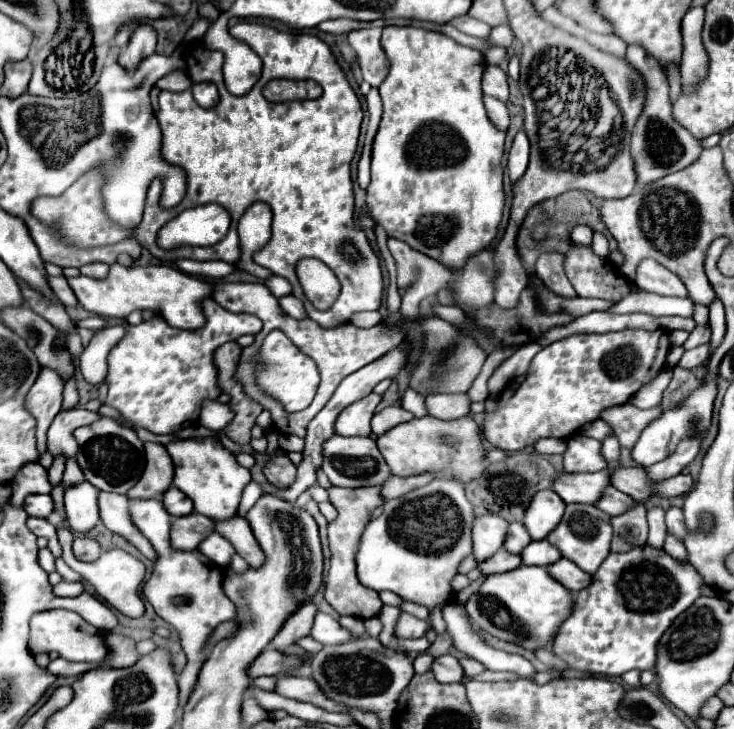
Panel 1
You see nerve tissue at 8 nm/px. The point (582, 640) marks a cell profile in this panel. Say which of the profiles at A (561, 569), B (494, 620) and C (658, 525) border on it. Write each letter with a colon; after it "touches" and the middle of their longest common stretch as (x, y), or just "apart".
A: touches (587, 585)
B: touches (568, 618)
C: touches (653, 547)

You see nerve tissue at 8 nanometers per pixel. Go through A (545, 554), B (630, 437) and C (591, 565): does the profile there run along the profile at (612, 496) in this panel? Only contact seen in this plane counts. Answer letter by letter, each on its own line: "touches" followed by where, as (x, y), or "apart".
A: apart
B: apart
C: touches (602, 510)

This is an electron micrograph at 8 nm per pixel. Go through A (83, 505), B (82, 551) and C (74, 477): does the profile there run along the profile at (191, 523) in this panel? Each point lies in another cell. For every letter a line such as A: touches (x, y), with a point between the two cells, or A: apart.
A: apart
B: apart
C: apart

